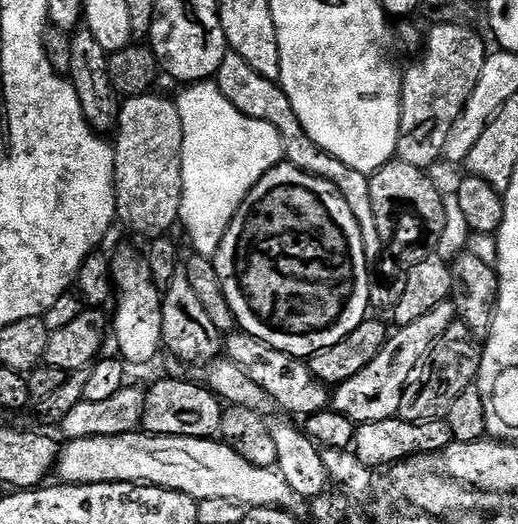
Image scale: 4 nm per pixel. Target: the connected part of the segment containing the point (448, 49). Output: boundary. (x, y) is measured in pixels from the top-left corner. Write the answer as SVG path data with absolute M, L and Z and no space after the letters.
M436 23L429 29L431 31L427 30L424 35L422 56L410 68L405 68L402 76L397 154L397 158L408 161L408 165L423 169L430 169L437 159L443 158L442 150L448 141L448 133L452 133L452 125L456 125L456 121L461 117L468 97L472 97L472 89L476 89L476 81L480 81L480 73L484 69L488 54L485 41L466 23Z

